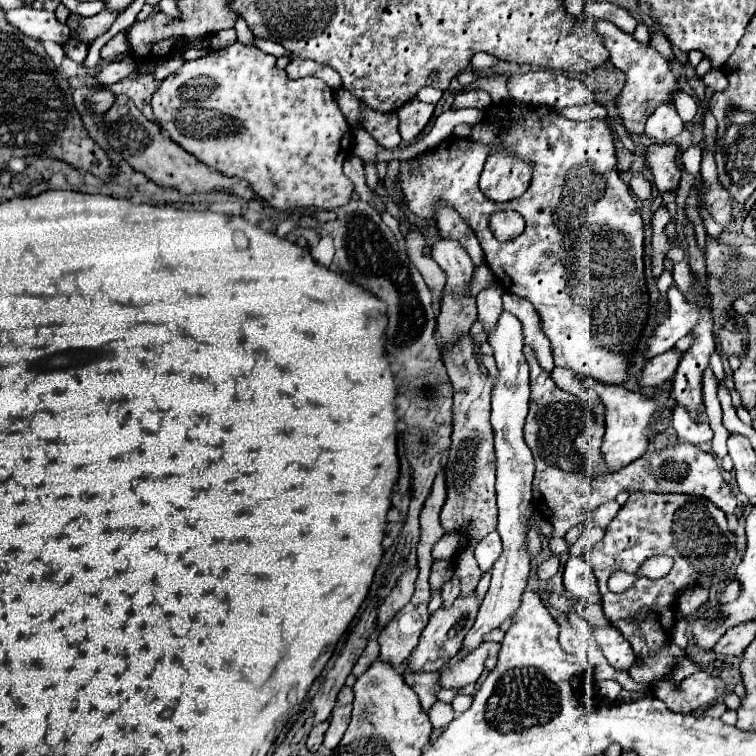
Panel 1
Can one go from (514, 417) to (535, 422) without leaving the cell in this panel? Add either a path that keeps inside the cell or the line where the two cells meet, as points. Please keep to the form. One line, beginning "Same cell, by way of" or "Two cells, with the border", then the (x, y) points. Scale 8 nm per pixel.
Two cells, with the border (525, 345), (524, 358), (529, 366), (530, 395), (529, 412), (526, 416), (523, 437), (526, 444), (530, 447), (535, 460), (532, 502)

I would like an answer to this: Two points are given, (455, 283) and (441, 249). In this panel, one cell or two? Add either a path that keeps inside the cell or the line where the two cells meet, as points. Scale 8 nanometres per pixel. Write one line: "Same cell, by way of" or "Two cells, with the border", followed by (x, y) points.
Same cell, by way of (452, 261)

